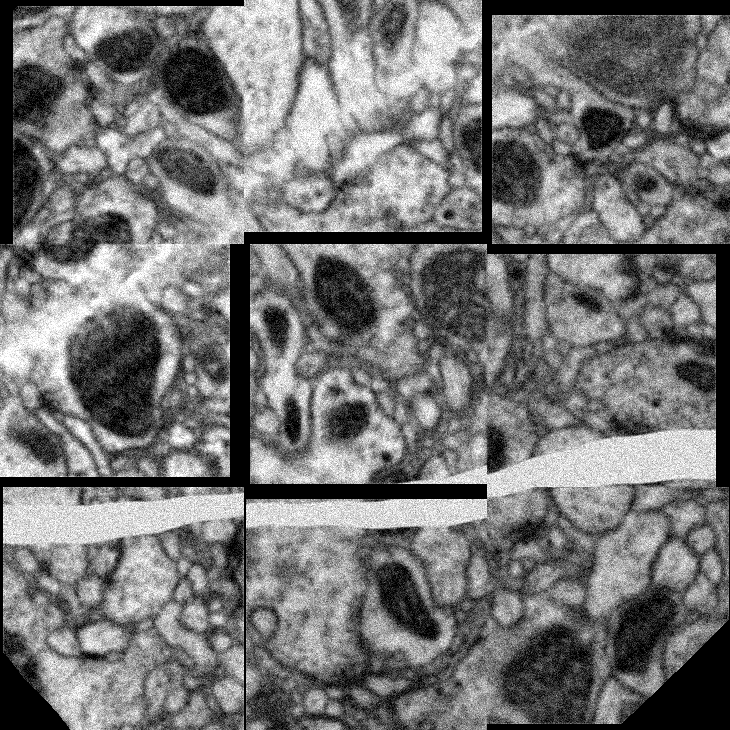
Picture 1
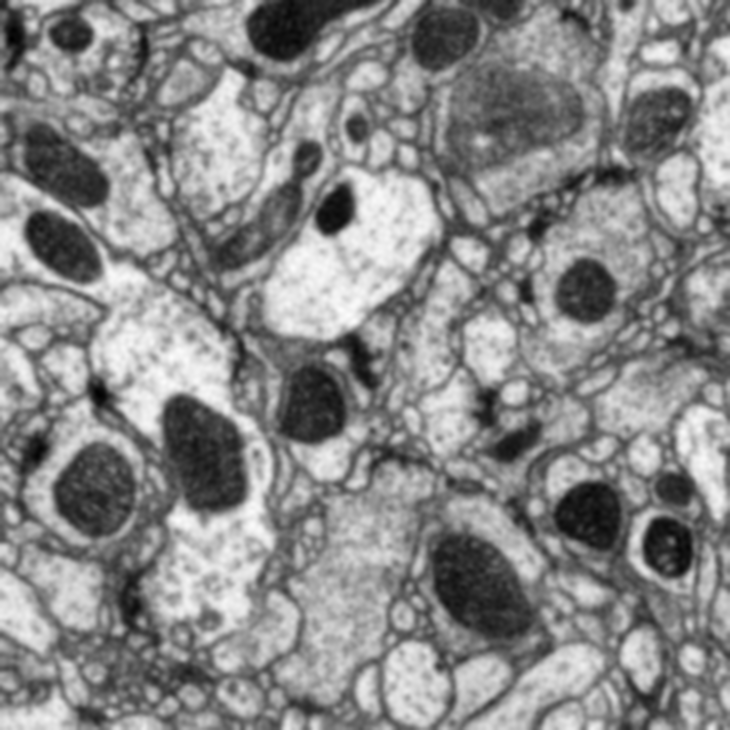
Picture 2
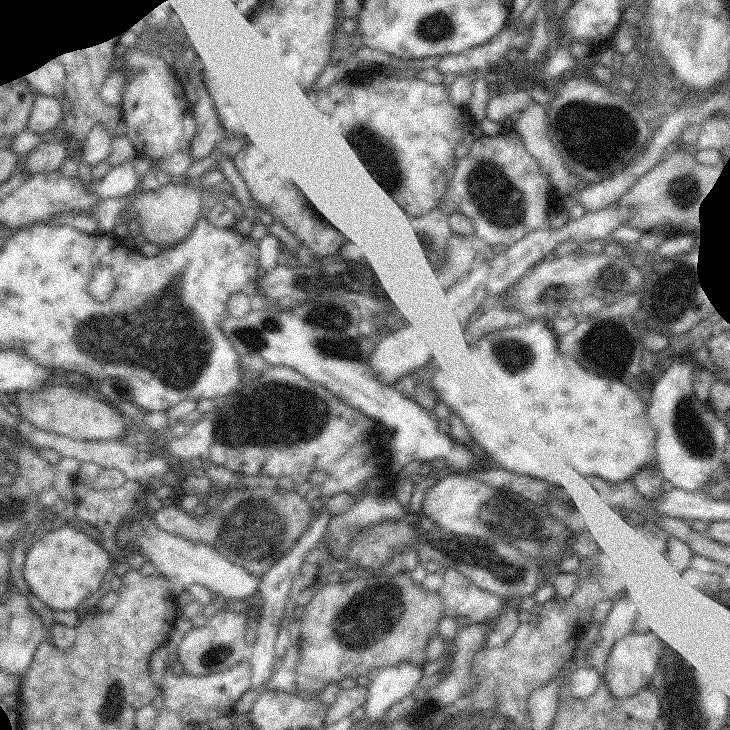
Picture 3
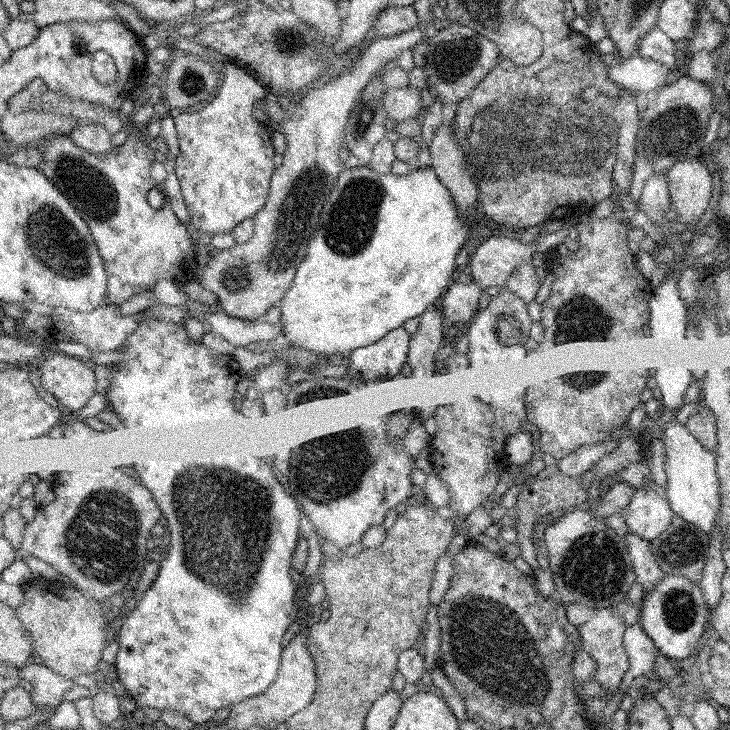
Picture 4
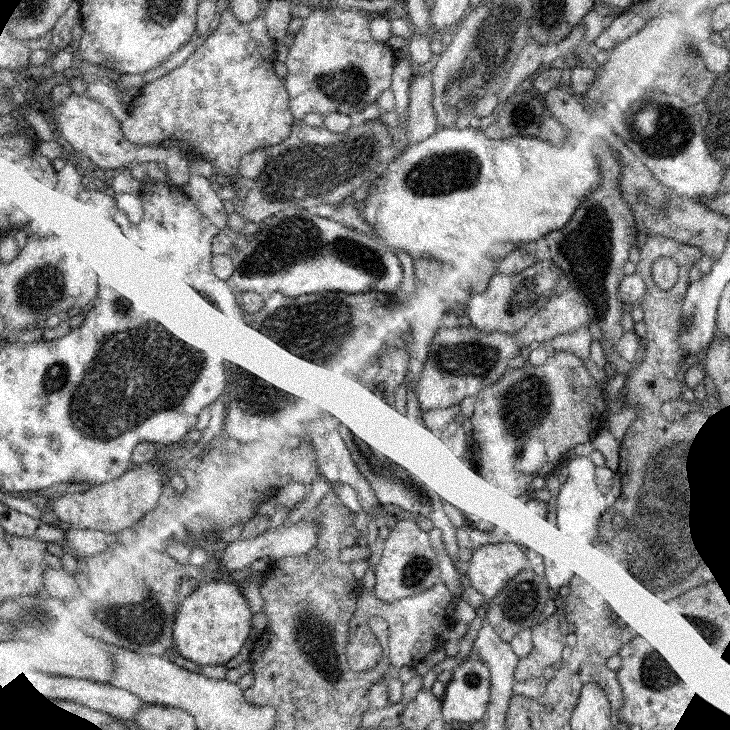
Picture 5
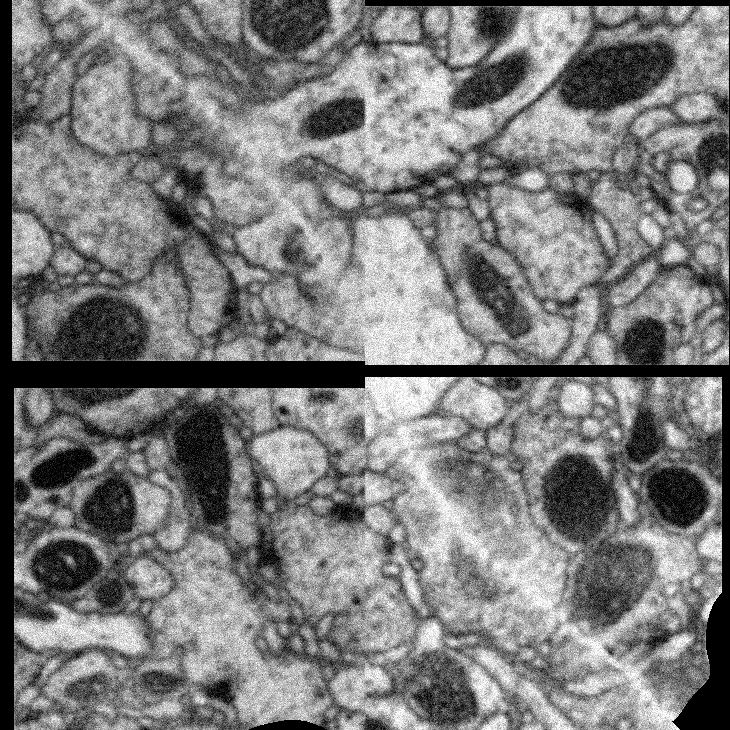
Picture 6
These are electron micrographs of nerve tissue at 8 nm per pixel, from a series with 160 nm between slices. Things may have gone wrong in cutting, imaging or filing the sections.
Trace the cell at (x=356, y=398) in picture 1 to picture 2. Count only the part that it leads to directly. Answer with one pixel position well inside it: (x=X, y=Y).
(x=158, y=359)

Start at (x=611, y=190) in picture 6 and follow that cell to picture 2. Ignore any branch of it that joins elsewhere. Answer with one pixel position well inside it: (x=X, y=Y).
(x=185, y=81)

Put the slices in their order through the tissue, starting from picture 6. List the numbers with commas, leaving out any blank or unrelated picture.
6, 2, 4, 5, 3, 1

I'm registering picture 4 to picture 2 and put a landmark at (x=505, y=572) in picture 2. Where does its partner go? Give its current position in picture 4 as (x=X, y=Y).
(x=510, y=623)

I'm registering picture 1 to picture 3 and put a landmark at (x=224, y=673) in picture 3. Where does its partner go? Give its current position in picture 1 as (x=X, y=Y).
(x=592, y=271)

